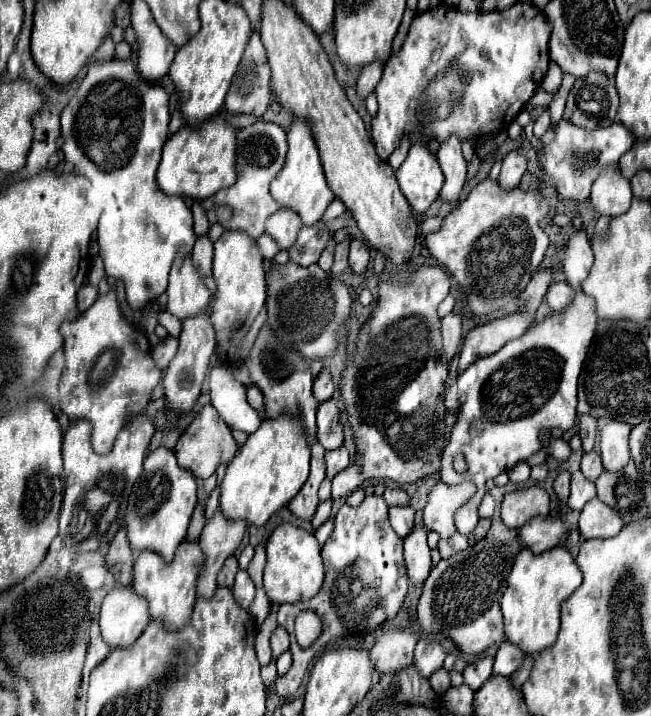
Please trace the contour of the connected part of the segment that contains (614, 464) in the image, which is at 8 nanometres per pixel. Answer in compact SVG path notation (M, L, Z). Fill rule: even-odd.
M607 422L599 430L601 458L603 466L609 472L621 472L629 462L629 432L631 426L627 422Z

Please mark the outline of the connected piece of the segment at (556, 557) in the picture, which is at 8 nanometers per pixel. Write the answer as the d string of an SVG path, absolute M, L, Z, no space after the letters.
M565 546L533 554L523 548L513 564L509 586L501 598L501 612L505 622L505 638L519 646L525 654L539 654L541 650L553 646L559 632L559 610L561 604L581 586L581 570L575 558Z

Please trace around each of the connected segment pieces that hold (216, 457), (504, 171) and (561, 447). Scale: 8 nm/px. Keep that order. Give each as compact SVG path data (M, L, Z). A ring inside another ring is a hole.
M211 404L203 406L197 412L197 416L187 426L187 430L183 432L183 436L179 438L179 442L175 446L175 456L177 456L179 466L193 472L197 478L209 478L211 474L215 474L219 464L231 462L235 454L237 454L235 440L233 440L233 436L229 432L227 424L219 418L219 414L215 412L215 408Z
M513 150L503 158L503 166L501 166L501 174L499 174L499 184L503 186L503 190L513 190L517 188L521 176L527 172L527 158Z
M551 437L547 452L549 456L558 460L567 460L572 453L569 443L562 437L561 439Z

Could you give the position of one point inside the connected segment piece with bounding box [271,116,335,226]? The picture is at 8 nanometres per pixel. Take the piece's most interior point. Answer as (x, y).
(300, 185)

